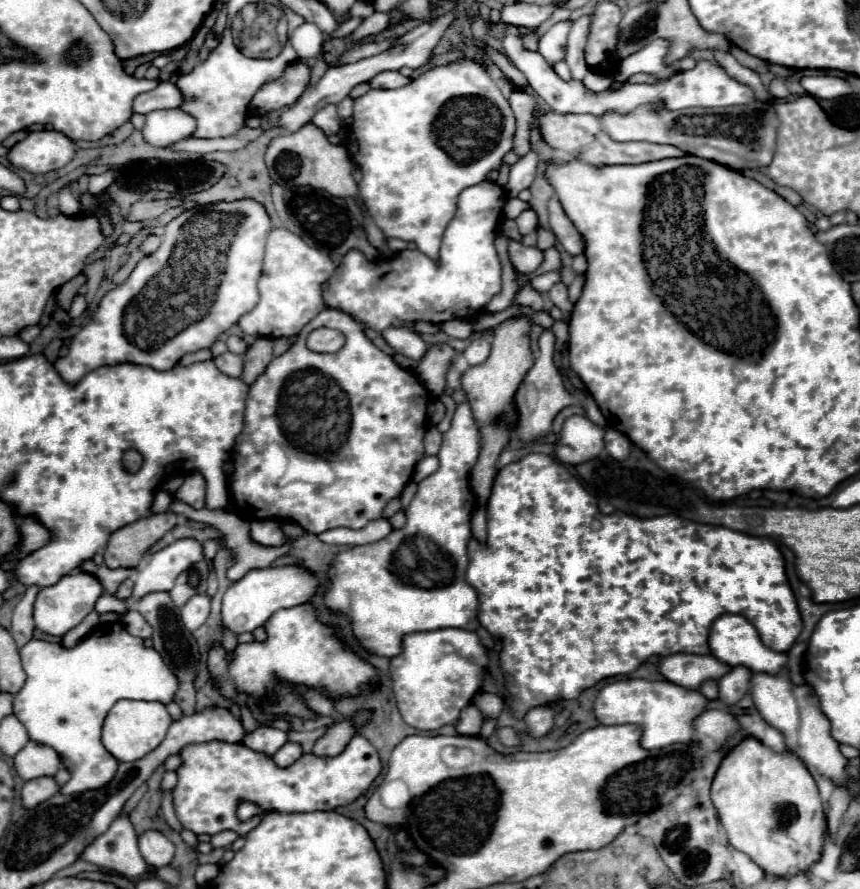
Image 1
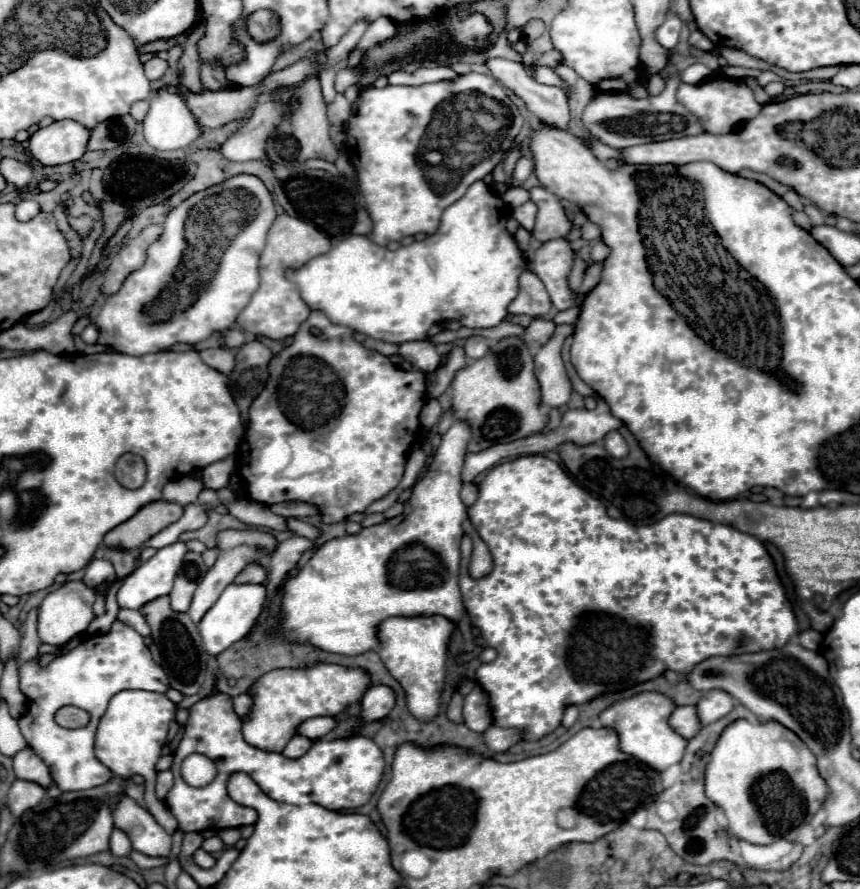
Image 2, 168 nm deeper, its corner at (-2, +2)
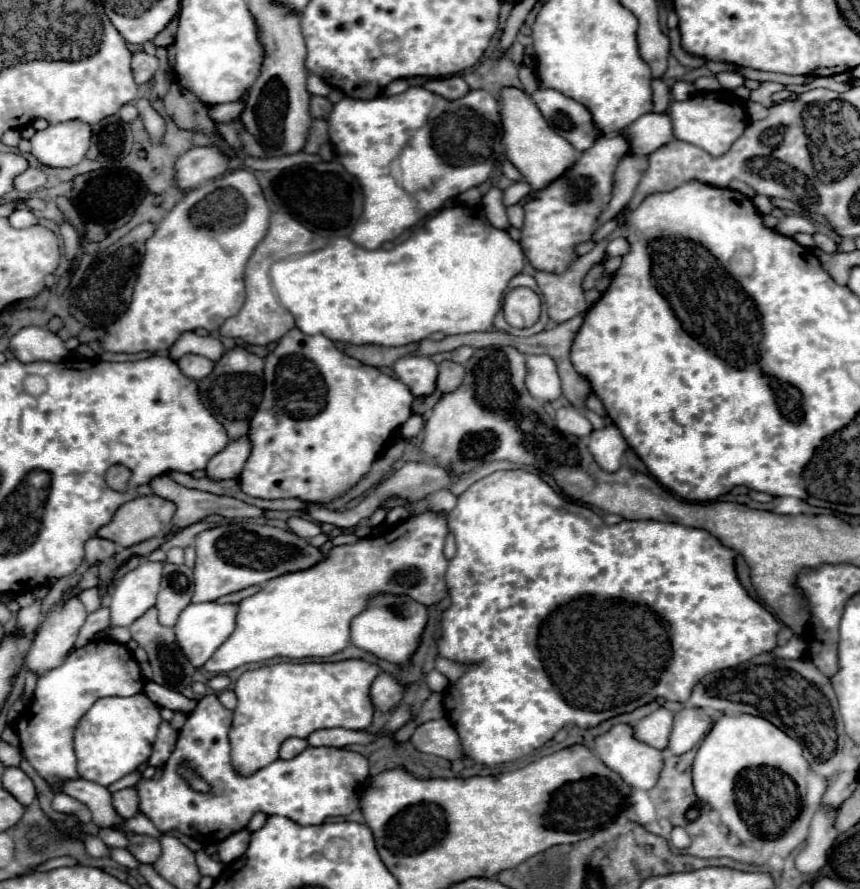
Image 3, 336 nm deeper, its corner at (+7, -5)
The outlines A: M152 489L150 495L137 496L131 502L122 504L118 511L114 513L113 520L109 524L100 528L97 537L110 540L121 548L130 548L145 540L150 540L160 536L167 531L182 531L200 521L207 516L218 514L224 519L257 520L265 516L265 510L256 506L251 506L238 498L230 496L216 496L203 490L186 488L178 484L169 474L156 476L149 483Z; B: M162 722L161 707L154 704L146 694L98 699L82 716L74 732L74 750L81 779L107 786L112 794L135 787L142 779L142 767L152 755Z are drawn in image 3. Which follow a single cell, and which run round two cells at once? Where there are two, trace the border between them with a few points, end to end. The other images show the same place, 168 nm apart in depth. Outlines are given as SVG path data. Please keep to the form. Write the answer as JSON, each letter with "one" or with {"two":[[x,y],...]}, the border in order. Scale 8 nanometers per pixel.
{"A":{"two":[[153,493],[169,499],[175,505],[169,530]]},"B":{"two":[[140,770],[135,769],[107,786]]}}

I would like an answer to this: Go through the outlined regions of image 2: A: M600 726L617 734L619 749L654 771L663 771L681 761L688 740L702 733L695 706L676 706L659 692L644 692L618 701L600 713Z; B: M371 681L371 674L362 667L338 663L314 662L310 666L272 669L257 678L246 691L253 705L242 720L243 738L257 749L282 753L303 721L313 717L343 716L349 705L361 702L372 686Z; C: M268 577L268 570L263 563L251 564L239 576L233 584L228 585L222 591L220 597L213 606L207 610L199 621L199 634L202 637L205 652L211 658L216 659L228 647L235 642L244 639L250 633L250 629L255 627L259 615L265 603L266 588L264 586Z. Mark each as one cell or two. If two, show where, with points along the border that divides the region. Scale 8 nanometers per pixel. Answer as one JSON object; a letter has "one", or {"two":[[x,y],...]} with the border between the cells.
{"A":{"two":[[676,706],[670,712],[667,722],[680,736],[687,740]]},"B":"one","C":{"two":[[234,582],[239,584],[263,584]]}}

